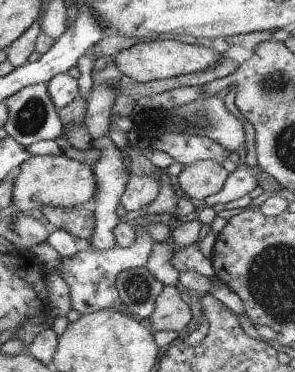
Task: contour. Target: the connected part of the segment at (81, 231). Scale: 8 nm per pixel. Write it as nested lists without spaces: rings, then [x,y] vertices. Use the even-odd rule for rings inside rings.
[[[42,205],[38,207],[38,211],[44,215],[44,219],[54,225],[58,231],[68,233],[74,239],[84,239],[88,241],[90,233],[92,233],[92,223],[94,223],[94,215],[90,211],[86,211],[84,207],[70,207],[70,209],[62,209],[62,207],[48,207]]]

